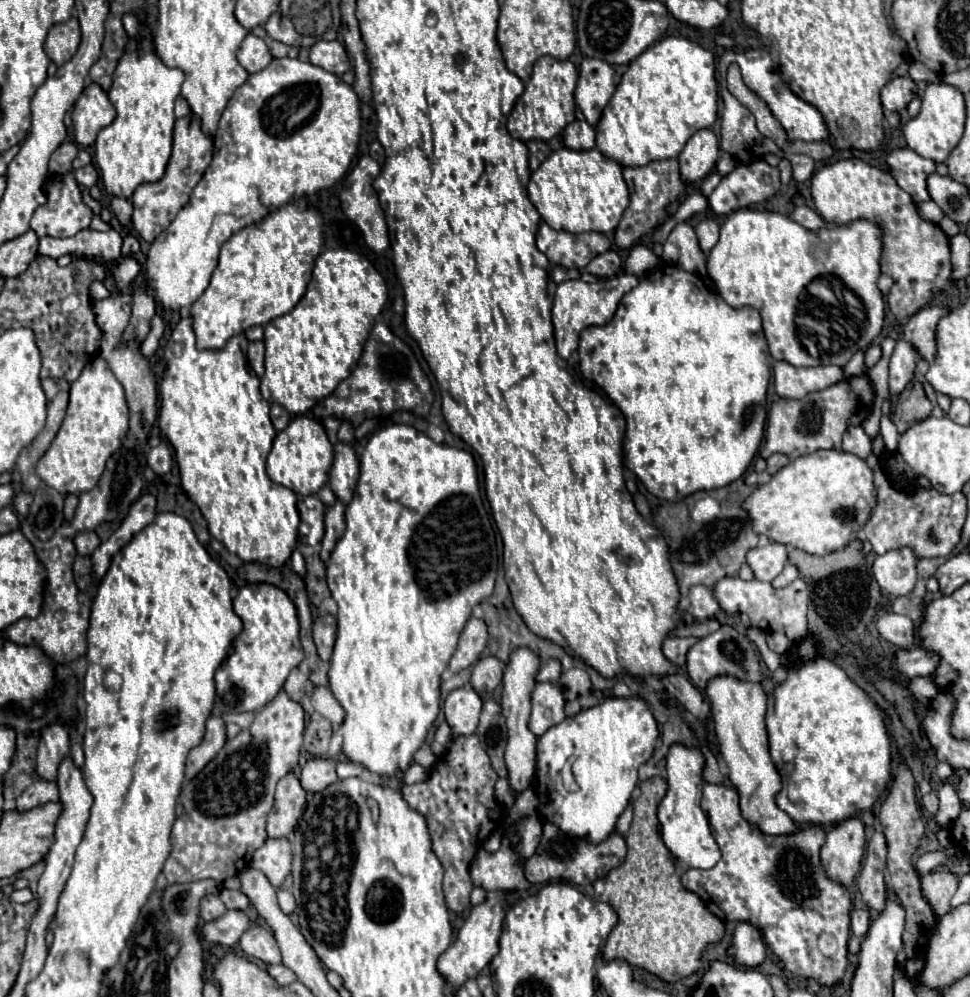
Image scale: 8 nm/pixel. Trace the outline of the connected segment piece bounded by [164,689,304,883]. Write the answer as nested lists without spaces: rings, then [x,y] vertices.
[[[282,689],[274,697],[274,701],[256,711],[254,723],[248,729],[240,731],[238,739],[234,739],[236,745],[224,745],[222,751],[206,765],[206,773],[202,769],[196,777],[184,781],[180,795],[184,813],[172,827],[172,853],[164,863],[164,875],[168,883],[190,883],[200,879],[214,879],[222,883],[226,877],[236,875],[242,865],[248,865],[254,849],[258,849],[266,841],[266,817],[274,805],[274,791],[278,781],[286,777],[286,773],[296,771],[302,735],[304,709]]]

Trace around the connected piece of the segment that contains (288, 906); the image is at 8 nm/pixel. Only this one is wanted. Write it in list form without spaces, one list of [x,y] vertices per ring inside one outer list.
[[[278,889],[278,907],[280,907],[286,915],[290,915],[290,913],[296,909],[296,903],[294,903],[294,897],[292,897],[290,891]]]

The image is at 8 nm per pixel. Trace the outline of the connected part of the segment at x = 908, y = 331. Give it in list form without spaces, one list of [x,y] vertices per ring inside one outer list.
[[[924,307],[916,315],[912,315],[908,327],[904,327],[904,339],[910,341],[928,361],[934,361],[936,357],[936,325],[946,313],[948,307]]]

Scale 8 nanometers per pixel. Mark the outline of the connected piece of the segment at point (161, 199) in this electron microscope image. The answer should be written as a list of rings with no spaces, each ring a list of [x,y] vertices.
[[[188,113],[182,119],[176,119],[176,127],[174,127],[174,147],[172,147],[172,157],[170,163],[166,167],[166,173],[160,181],[156,183],[144,183],[140,185],[134,195],[132,195],[132,205],[134,205],[134,213],[132,213],[132,225],[138,231],[138,235],[152,243],[176,217],[176,213],[188,203],[188,197],[194,189],[194,185],[202,179],[206,167],[210,165],[212,157],[212,139],[206,137],[200,129],[200,121],[196,115]]]

